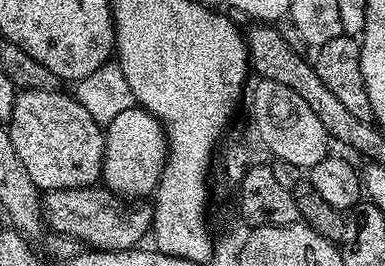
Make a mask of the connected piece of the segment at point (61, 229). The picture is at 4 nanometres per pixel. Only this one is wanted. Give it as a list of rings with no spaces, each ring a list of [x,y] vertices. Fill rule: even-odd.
[[[100,184],[88,185],[87,187],[75,187],[74,189],[51,189],[40,198],[39,212],[44,224],[54,229],[54,234],[70,237],[82,246],[92,250],[99,249],[136,249],[142,244],[141,241],[150,236],[153,228],[153,205],[149,203],[130,203],[122,199],[110,189]]]

